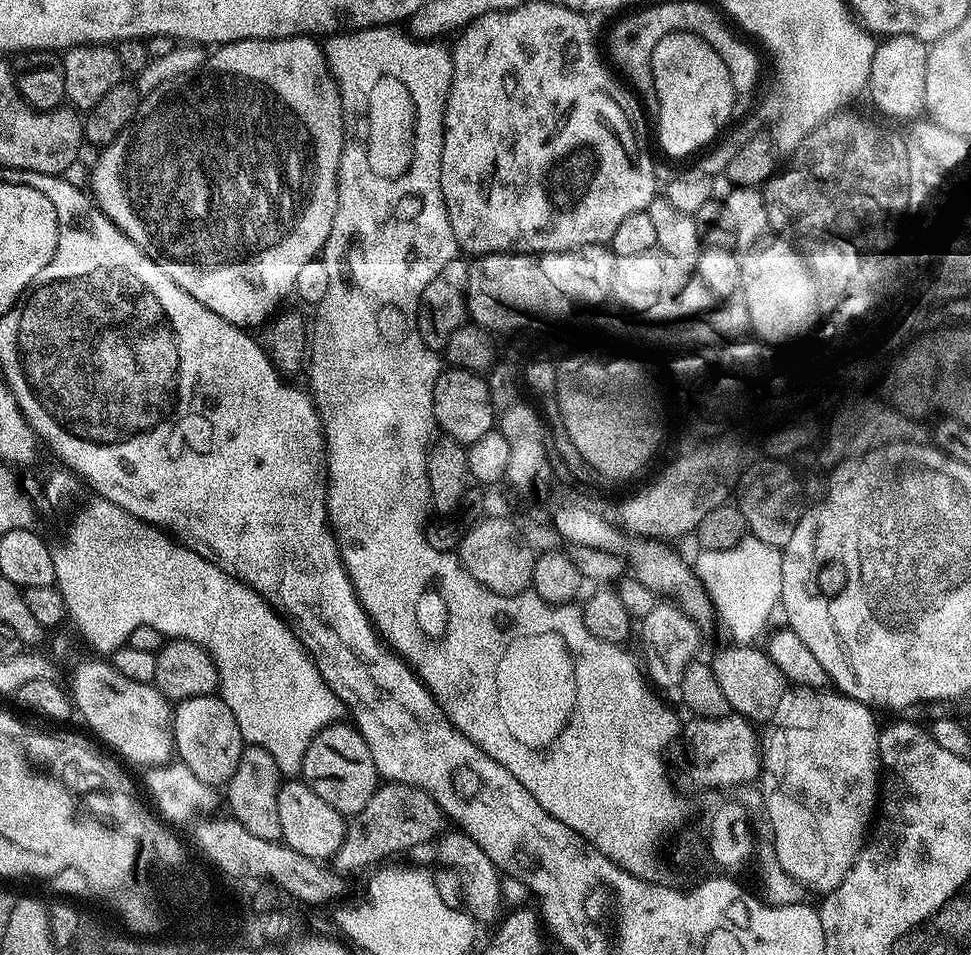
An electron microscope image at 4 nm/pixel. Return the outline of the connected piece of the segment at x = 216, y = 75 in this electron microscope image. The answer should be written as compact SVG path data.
M291 36L285 40L235 40L232 44L219 45L213 52L216 53L213 56L211 53L205 59L204 65L200 67L199 72L166 82L162 86L158 86L158 90L154 90L149 96L141 99L136 117L129 120L127 126L121 132L117 132L110 143L103 145L99 149L100 157L97 158L96 165L90 168L90 195L96 201L97 208L101 208L104 211L106 218L110 218L110 222L114 222L114 226L118 226L118 230L122 230L122 234L126 234L126 238L130 238L130 242L134 242L134 246L138 246L138 250L142 250L154 262L158 262L158 266L162 266L163 272L170 274L170 279L177 286L182 286L182 290L186 290L186 294L190 294L190 298L198 298L198 302L202 302L202 306L206 306L206 310L214 310L214 314L218 314L218 318L222 318L226 322L236 324L245 330L256 330L283 305L280 303L288 295L291 297L295 293L298 273L306 267L306 262L317 259L323 253L326 238L330 238L330 226L334 226L334 214L338 210L338 166L342 158L342 150L344 149L342 98L340 97L340 88L336 84L336 79L332 77L332 71L324 57L323 47L313 37Z

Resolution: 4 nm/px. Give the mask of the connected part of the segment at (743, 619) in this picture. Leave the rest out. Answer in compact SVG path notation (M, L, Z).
M747 534L730 549L697 551L694 570L704 585L715 615L720 615L724 628L737 645L755 645L756 632L764 628L773 604L782 594L782 552L766 546L758 538Z

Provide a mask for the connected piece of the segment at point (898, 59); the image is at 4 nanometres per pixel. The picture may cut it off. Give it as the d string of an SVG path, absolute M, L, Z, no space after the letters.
M890 36L877 43L866 92L872 95L880 111L896 120L912 120L924 112L927 57L928 44L918 38Z

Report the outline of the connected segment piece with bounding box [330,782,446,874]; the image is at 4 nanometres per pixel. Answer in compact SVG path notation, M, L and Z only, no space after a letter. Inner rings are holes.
M381 783L370 802L366 802L366 806L362 806L362 810L347 821L344 841L332 857L331 867L341 874L349 874L348 872L356 872L370 864L377 865L385 858L395 857L392 856L395 852L416 848L427 840L435 841L441 835L440 827L444 822L446 823L446 816L436 800L421 788L409 784Z

